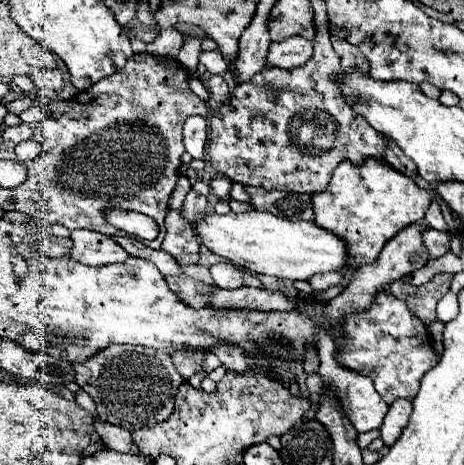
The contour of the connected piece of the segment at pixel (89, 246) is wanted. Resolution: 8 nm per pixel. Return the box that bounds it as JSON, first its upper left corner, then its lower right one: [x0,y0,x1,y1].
[69,230,129,266]

